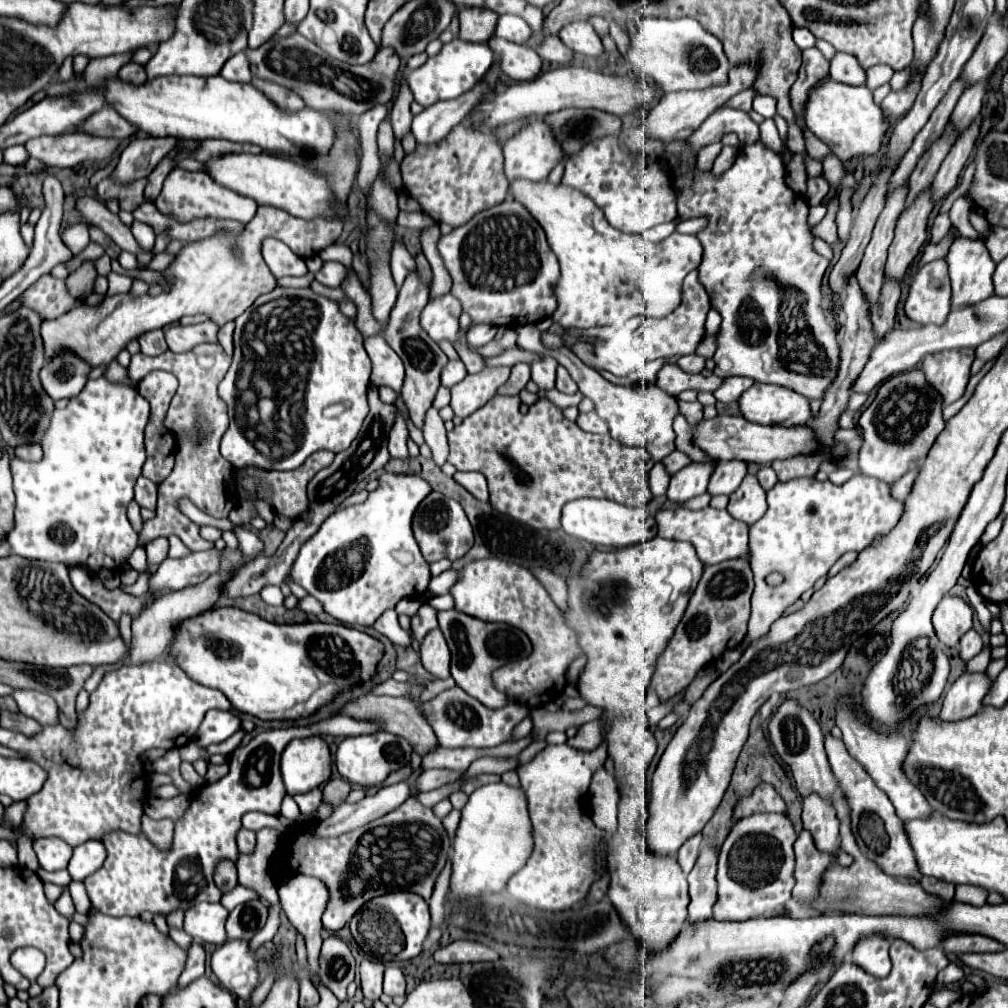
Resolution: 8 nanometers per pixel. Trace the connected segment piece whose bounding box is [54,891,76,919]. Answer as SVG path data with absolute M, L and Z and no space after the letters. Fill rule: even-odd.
M64 891L64 893L62 893L62 897L54 903L54 907L56 907L56 911L58 911L60 915L64 915L66 919L72 919L72 915L76 913L76 911L74 911L74 903L72 903L72 899L70 899L70 893L68 893L68 891Z

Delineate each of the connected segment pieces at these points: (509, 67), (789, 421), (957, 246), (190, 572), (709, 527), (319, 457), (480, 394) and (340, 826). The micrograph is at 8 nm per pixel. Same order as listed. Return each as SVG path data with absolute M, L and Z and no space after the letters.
M492 37L488 45L494 49L494 53L500 57L502 71L514 79L514 81L530 81L536 79L542 67L540 55L524 45L516 45L498 37Z
M754 383L744 395L738 399L740 413L744 419L760 425L798 425L810 419L808 399L798 395L796 391Z
M980 235L976 239L970 237L958 237L948 255L944 257L950 269L950 279L952 279L952 303L954 305L976 305L984 299L988 299L994 293L992 287L992 275L996 269L996 263L992 261L988 247L986 247L986 237Z
M200 551L190 553L182 559L164 559L156 573L150 575L148 591L150 593L166 593L176 591L188 585L202 583L210 573L218 567L218 551Z
M684 507L662 509L662 511L658 511L656 521L658 521L658 535L660 537L676 539L676 541L690 541L696 547L700 561L706 565L734 559L734 557L748 553L748 525L738 523L724 509L722 511L712 509L712 507L704 507L700 511L690 511Z
M316 451L316 455L308 457L304 465L292 471L268 471L268 483L274 489L272 495L272 509L286 515L286 517L298 517L302 511L306 511L306 485L308 481L322 469L328 467L334 459L332 451Z
M494 367L480 371L476 375L468 375L462 383L452 387L450 407L456 417L466 419L476 409L480 409L492 395L496 395L498 387L504 385L510 377L510 369Z
M408 781L384 787L376 795L364 797L358 803L340 805L334 815L320 821L318 827L314 827L314 829L320 831L320 835L324 835L324 837L330 837L330 835L336 837L344 831L352 831L356 827L366 825L368 821L384 817L386 813L400 807L412 795L414 795L414 787Z

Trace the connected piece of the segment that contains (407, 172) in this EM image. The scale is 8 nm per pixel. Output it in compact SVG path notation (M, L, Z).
M456 125L452 133L438 145L416 147L416 151L402 161L402 181L424 211L436 221L460 227L478 211L494 207L504 201L508 181L502 169L502 145L490 131L474 131L466 125Z

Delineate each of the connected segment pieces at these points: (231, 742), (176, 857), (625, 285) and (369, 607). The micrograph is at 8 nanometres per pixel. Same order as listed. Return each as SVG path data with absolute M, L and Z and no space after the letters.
M240 729L240 731L238 731L236 735L232 735L228 741L224 741L224 743L220 743L220 745L212 745L212 747L208 747L208 753L210 753L210 755L220 753L220 755L228 757L228 755L242 743L242 737L244 737L244 731Z
M340 715L322 721L312 727L288 727L270 729L258 733L248 745L238 747L230 755L230 771L216 783L206 783L198 789L186 813L174 825L174 839L168 849L158 849L144 831L132 835L126 831L110 831L102 837L108 851L102 869L84 879L92 909L112 917L140 917L144 911L168 915L172 911L188 911L196 903L220 901L220 889L214 885L214 871L220 861L238 861L236 833L242 827L242 815L260 809L268 815L280 815L280 805L286 795L284 783L280 781L280 753L296 737L310 735L368 735L376 733L378 727L372 721L352 719Z
M512 181L510 183L512 197L538 219L538 223L544 227L548 243L552 251L556 253L560 261L562 275L556 283L556 297L558 297L558 309L554 311L556 323L570 329L590 329L598 325L610 325L610 321L618 317L664 317L672 313L682 299L682 283L684 277L694 271L702 261L702 245L694 235L680 235L672 233L660 243L652 243L644 239L642 235L622 233L616 231L606 219L604 213L580 191L564 185L552 185L548 181Z
M384 473L380 481L382 485L370 493L366 503L338 509L322 523L322 529L318 529L318 533L300 547L298 559L294 561L286 579L302 585L312 597L324 603L326 613L348 625L374 625L376 619L386 609L396 607L400 599L414 597L418 593L422 595L430 581L430 569L420 555L420 547L412 535L412 517L420 501L432 489L422 477L416 475Z

